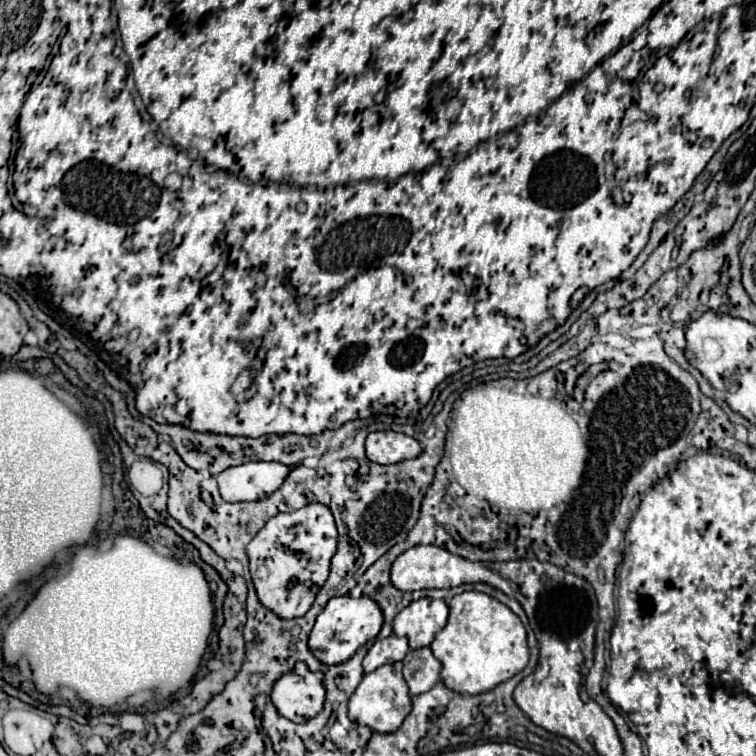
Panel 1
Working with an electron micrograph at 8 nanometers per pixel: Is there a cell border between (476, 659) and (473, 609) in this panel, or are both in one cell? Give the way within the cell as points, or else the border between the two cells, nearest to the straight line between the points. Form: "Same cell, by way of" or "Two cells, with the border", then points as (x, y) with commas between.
Same cell, by way of (474, 634)

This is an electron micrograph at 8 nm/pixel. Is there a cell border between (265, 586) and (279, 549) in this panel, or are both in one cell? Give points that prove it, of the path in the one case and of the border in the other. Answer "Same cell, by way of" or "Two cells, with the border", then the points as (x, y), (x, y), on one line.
Same cell, by way of (272, 582)

